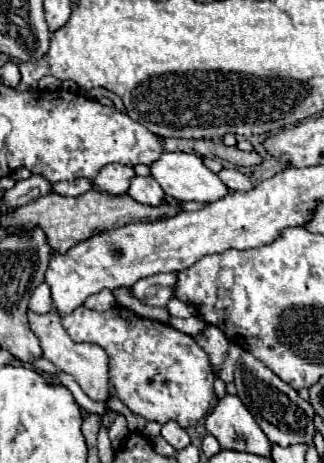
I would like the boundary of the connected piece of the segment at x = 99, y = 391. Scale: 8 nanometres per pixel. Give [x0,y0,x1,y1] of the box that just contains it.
[27,312,113,402]

